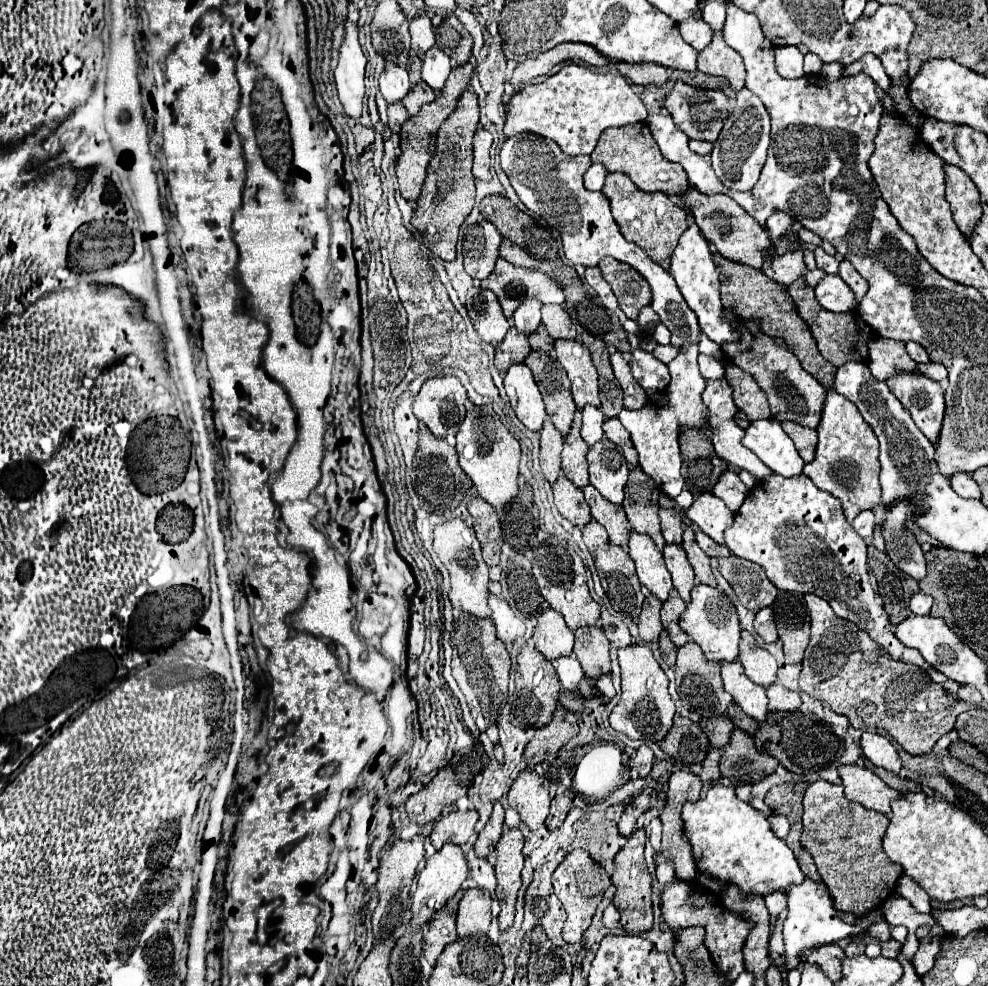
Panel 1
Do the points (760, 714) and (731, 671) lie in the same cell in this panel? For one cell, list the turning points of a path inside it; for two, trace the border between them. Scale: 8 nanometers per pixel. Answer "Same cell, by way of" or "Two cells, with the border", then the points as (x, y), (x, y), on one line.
Same cell, by way of (746, 694)

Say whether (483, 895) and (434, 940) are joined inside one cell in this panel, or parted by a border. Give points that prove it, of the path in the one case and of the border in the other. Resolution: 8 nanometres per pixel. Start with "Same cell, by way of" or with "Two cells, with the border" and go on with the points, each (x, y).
Two cells, with the border (459, 937), (457, 935), (456, 928), (456, 914), (458, 911), (458, 904), (462, 899), (464, 891)

